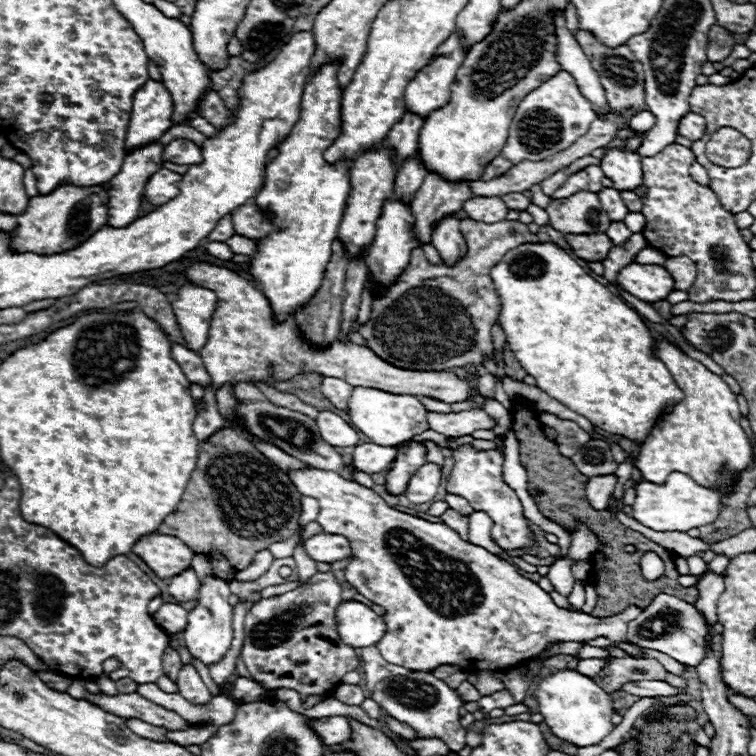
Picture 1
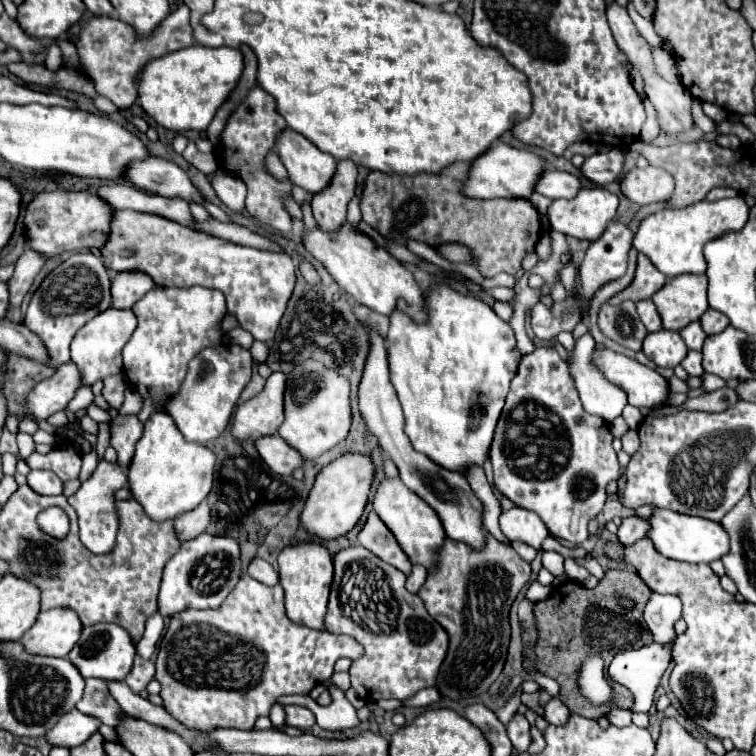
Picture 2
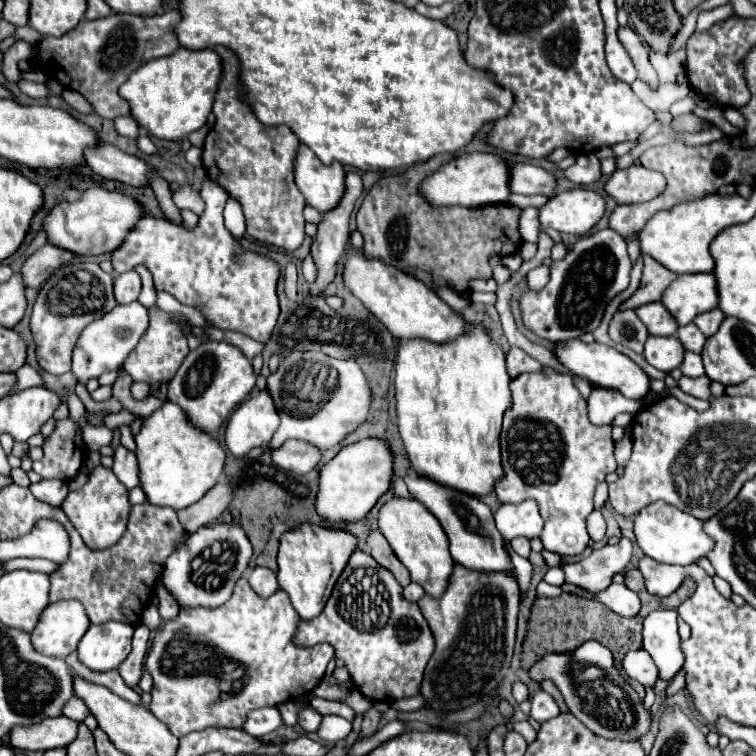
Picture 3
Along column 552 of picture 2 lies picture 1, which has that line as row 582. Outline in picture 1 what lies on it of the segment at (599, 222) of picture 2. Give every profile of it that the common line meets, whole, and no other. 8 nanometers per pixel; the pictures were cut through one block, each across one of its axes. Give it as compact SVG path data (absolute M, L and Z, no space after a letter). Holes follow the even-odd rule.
M210 574L202 580L202 586L198 590L196 598L198 604L188 612L188 624L184 628L186 648L190 650L192 658L198 658L208 666L218 662L228 652L232 642L232 606L228 598L230 598L230 582Z

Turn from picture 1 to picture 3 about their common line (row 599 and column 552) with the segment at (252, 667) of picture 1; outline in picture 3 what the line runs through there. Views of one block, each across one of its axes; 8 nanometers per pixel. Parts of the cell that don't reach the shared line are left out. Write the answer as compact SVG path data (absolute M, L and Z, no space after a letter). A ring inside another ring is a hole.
M606 228L578 238L564 260L552 262L548 286L542 292L528 292L522 298L520 310L524 326L550 342L566 342L584 332L592 332L600 324L608 300L628 286L630 268L626 240L618 232Z

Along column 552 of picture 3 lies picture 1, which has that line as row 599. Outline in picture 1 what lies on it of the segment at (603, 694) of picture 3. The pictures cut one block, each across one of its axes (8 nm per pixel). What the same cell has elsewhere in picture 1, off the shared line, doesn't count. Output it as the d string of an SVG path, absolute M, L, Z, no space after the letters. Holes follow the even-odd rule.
M658 594L652 604L634 620L628 624L628 640L632 644L638 644L640 648L652 648L662 654L668 654L680 664L698 666L706 658L706 636L710 628L706 624L706 618L702 612L696 610L694 604L680 600L678 596L670 594ZM640 630L648 630L652 636L646 638L640 634Z

